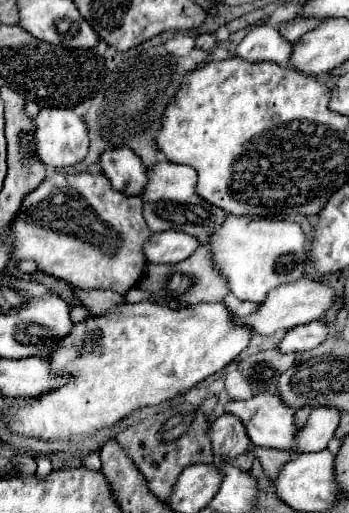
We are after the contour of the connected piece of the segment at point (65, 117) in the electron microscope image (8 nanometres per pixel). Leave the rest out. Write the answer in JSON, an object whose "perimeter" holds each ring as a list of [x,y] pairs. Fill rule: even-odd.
{"perimeter":[[[40,109],[34,117],[34,145],[34,155],[40,163],[44,163],[50,169],[60,169],[84,159],[84,155],[88,153],[88,131],[82,117],[76,115],[72,109]]]}

